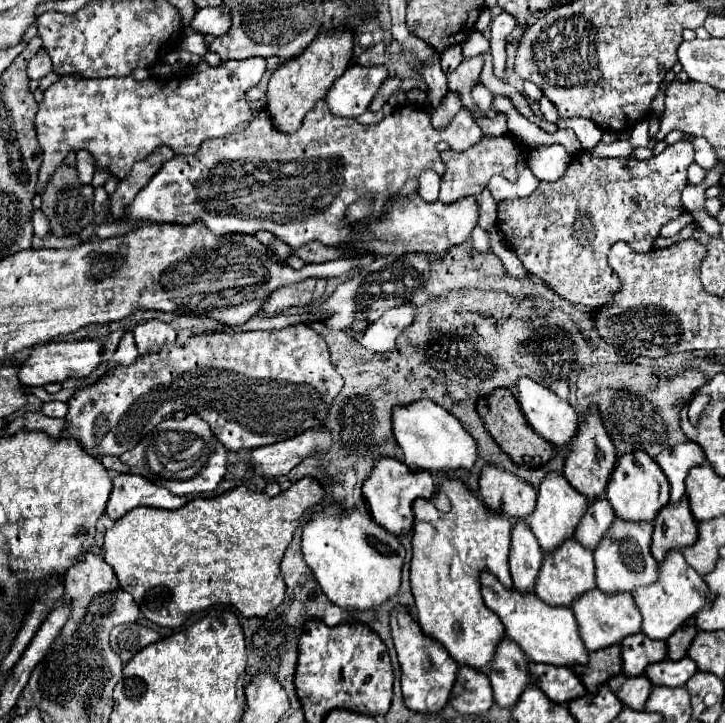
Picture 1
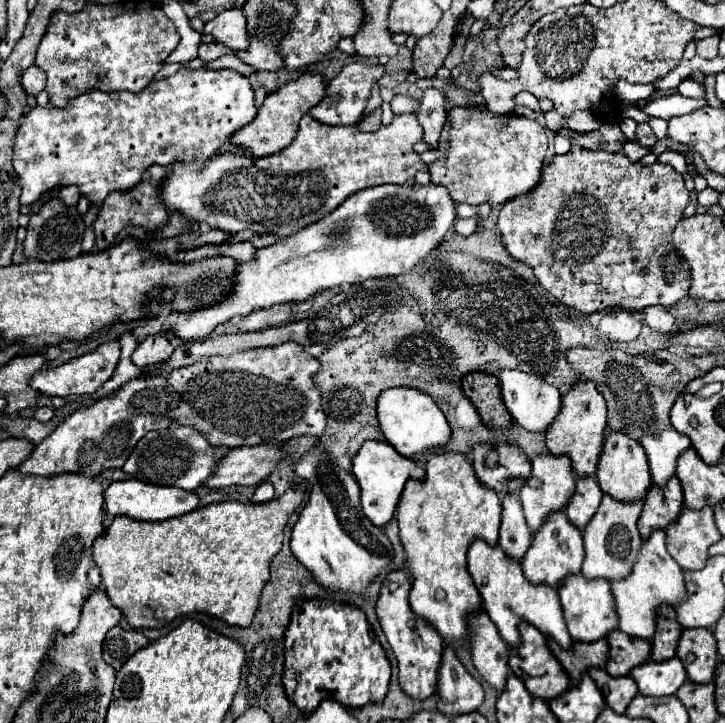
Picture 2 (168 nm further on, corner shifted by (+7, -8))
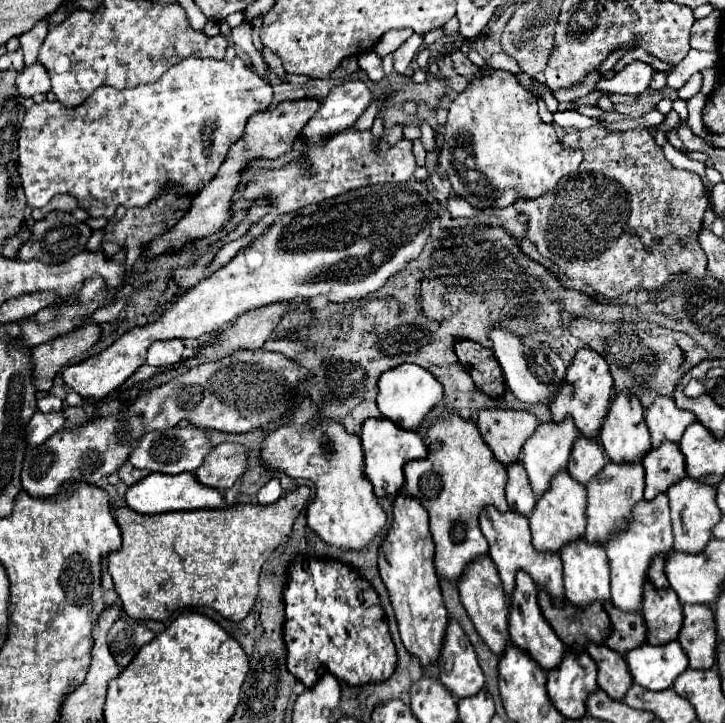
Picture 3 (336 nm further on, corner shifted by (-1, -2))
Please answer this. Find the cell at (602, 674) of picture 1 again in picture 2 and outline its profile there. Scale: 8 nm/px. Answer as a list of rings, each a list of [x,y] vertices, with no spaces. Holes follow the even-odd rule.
[[[600,639],[600,643],[574,643],[570,645],[570,651],[562,651],[562,647],[558,647],[558,643],[550,643],[548,645],[554,653],[554,657],[562,663],[564,671],[570,677],[572,685],[580,683],[580,677],[588,671],[588,667],[604,667],[606,659],[608,659],[608,641]]]

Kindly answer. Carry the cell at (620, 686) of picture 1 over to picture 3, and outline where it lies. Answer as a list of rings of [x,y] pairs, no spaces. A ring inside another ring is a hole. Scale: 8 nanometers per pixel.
[[[588,645],[586,653],[598,665],[598,687],[614,701],[622,701],[634,683],[624,657],[606,649],[606,645]]]

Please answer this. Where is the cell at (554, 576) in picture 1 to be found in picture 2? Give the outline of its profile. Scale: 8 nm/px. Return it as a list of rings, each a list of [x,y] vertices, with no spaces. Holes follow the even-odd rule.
[[[558,511],[554,515],[548,515],[546,523],[542,523],[538,531],[534,531],[530,549],[522,559],[522,571],[526,579],[532,583],[546,583],[546,585],[558,587],[570,573],[580,573],[582,559],[584,559],[582,531],[574,527],[574,523],[570,523],[564,511]]]

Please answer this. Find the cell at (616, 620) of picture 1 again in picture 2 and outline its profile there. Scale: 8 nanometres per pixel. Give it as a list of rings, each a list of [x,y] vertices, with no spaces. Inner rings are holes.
[[[582,573],[570,575],[570,579],[566,579],[562,587],[558,587],[558,595],[572,639],[592,643],[606,637],[612,629],[618,627],[618,619],[614,613],[614,597],[610,593],[610,583],[606,579],[586,579]]]

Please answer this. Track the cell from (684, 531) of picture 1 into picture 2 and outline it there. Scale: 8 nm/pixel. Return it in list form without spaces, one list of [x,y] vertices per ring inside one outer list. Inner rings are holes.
[[[678,477],[670,479],[666,487],[652,483],[644,499],[642,515],[638,519],[640,535],[646,537],[652,529],[668,527],[672,521],[676,521],[678,511],[682,511],[682,485],[678,483]]]

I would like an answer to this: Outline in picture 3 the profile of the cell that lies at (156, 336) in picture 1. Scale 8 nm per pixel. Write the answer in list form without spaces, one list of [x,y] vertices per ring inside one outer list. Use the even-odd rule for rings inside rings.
[[[168,339],[168,341],[154,341],[148,349],[148,365],[172,365],[178,363],[184,355],[182,339]]]

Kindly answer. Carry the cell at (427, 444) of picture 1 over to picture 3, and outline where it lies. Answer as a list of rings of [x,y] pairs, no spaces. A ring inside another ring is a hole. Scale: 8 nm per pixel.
[[[398,365],[386,373],[382,373],[378,381],[378,409],[386,419],[396,423],[400,429],[412,429],[416,431],[422,421],[428,417],[428,413],[444,399],[444,387],[436,381],[432,373],[418,365]]]

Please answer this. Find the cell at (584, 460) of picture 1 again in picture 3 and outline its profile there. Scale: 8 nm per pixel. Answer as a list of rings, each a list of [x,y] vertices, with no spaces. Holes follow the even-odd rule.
[[[580,349],[574,355],[574,361],[566,371],[566,377],[562,381],[562,391],[550,403],[552,421],[562,423],[566,417],[572,417],[578,431],[586,439],[596,439],[602,429],[602,423],[608,415],[610,399],[612,399],[612,375],[608,371],[608,363],[598,353],[594,353],[590,349]]]

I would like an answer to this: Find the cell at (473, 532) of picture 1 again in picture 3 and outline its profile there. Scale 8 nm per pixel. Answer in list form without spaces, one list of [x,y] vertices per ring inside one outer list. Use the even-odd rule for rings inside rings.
[[[446,413],[428,429],[428,457],[406,465],[404,493],[416,497],[430,517],[430,533],[436,543],[436,573],[450,583],[464,577],[466,567],[488,553],[486,539],[478,529],[478,515],[486,505],[494,505],[500,513],[508,511],[504,499],[506,467],[494,461],[494,455],[472,421]]]

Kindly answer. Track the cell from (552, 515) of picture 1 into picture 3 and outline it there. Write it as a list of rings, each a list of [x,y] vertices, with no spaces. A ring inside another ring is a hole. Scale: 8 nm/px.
[[[552,421],[552,423],[540,425],[536,429],[534,437],[530,437],[530,441],[526,441],[526,449],[524,449],[520,461],[528,473],[530,487],[536,493],[536,497],[542,497],[550,489],[552,479],[568,467],[568,459],[572,455],[572,447],[574,447],[574,441],[578,439],[578,435],[580,433],[578,433],[578,429],[574,429],[572,421],[562,421],[562,425],[554,425],[554,421]]]

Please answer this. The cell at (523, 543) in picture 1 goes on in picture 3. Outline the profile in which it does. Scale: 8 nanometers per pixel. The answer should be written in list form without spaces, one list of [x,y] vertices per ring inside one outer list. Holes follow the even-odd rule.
[[[514,463],[508,467],[508,483],[506,483],[506,501],[510,511],[530,517],[536,507],[536,495],[530,491],[530,483],[522,463]]]

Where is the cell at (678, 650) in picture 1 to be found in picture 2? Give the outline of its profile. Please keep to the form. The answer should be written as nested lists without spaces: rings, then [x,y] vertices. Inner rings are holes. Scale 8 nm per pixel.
[[[660,605],[656,611],[656,633],[652,637],[652,661],[666,661],[676,655],[676,645],[682,635],[682,625],[676,621],[672,605]]]

